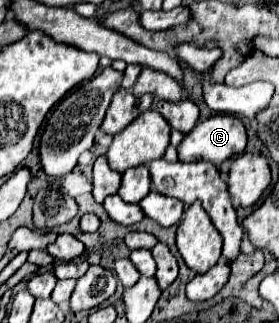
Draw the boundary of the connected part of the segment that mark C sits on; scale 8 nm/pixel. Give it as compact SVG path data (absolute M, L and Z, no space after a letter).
M212 115L198 123L178 145L180 161L210 161L220 165L232 155L240 155L248 143L248 133L236 115Z

